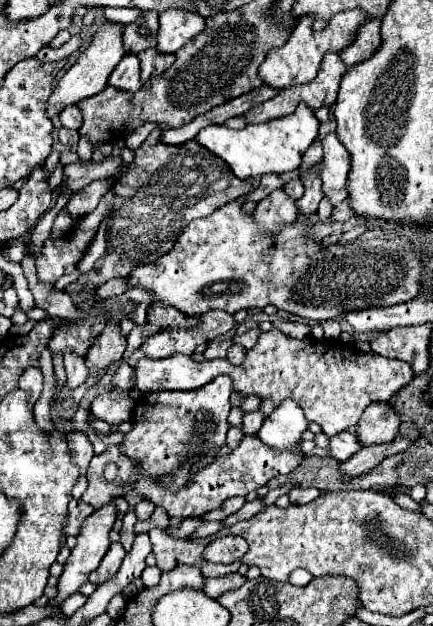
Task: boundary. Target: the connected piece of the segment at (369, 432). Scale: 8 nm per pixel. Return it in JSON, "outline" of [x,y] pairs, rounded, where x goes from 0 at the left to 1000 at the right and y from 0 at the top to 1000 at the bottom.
{"outline":[[[857,645],[829,677],[824,677],[824,700],[838,712],[898,706],[921,690],[921,665],[898,645]]]}

